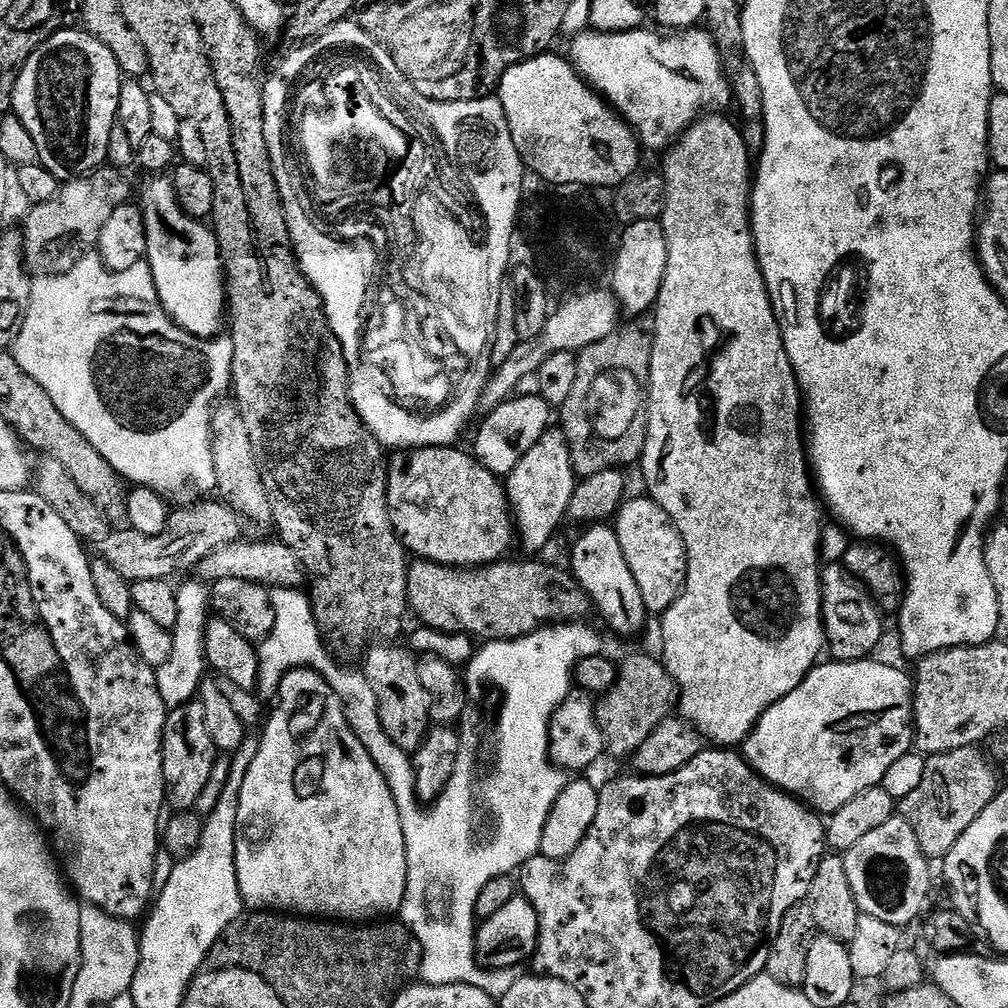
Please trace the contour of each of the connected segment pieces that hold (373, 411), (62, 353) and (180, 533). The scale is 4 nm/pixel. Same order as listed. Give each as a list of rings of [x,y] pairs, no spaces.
[[[353,367],[348,370],[348,392],[351,394],[356,406],[356,413],[360,420],[376,436],[376,441],[380,443],[385,450],[407,450],[410,448],[442,448],[453,443],[452,440],[459,434],[464,426],[466,416],[478,406],[478,396],[475,391],[464,392],[453,395],[451,407],[448,411],[433,416],[432,420],[416,420],[415,417],[408,416],[407,410],[396,412],[388,400],[371,389],[366,378],[361,373],[356,373]]]
[[[86,254],[74,266],[74,270],[66,270],[60,276],[45,276],[33,279],[32,282],[32,307],[24,325],[20,327],[20,333],[15,344],[10,349],[11,355],[15,356],[18,366],[50,394],[50,399],[58,410],[62,410],[62,418],[74,426],[114,466],[114,470],[119,474],[120,479],[132,486],[142,488],[153,488],[161,494],[176,492],[179,488],[184,488],[187,484],[193,484],[196,488],[201,488],[204,494],[211,493],[216,486],[216,475],[214,474],[214,458],[212,457],[212,410],[216,407],[220,396],[224,391],[233,387],[232,363],[234,362],[234,346],[232,337],[228,334],[221,334],[211,338],[201,338],[191,336],[186,330],[180,327],[164,313],[162,302],[158,298],[158,290],[154,286],[152,271],[147,259],[139,260],[130,270],[112,272],[100,259],[99,255]]]
[[[204,498],[201,504],[192,504],[189,508],[178,509],[177,512],[175,509],[169,515],[168,525],[166,530],[162,530],[162,534],[138,534],[138,530],[127,526],[121,527],[121,532],[109,531],[107,538],[99,541],[98,548],[100,550],[98,550],[98,556],[114,566],[114,569],[122,574],[122,578],[129,582],[146,582],[150,578],[167,580],[175,577],[175,572],[191,573],[196,564],[202,562],[202,558],[206,558],[206,554],[218,550],[218,546],[239,540],[242,536],[242,532],[240,532],[242,517],[219,499],[208,499],[212,498]]]

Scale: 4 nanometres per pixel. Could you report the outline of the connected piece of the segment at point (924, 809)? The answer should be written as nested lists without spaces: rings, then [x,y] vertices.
[[[973,746],[929,755],[924,761],[922,780],[910,794],[906,794],[904,800],[899,801],[899,815],[910,822],[910,830],[914,830],[914,838],[918,838],[920,851],[929,861],[939,861],[947,856],[954,842],[962,838],[978,814],[982,814],[982,810],[986,810],[986,806],[990,806],[996,797],[997,769],[993,761],[985,753],[984,757],[980,750]]]

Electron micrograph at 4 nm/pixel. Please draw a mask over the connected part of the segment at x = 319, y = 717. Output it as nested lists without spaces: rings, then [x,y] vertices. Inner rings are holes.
[[[294,668],[291,672],[287,672],[282,678],[280,687],[276,689],[274,697],[276,709],[272,713],[267,713],[266,723],[263,725],[264,732],[260,736],[260,749],[254,757],[254,763],[250,765],[250,770],[246,774],[246,782],[242,782],[242,798],[238,798],[238,826],[236,827],[236,869],[238,870],[238,886],[240,893],[244,899],[245,905],[252,910],[279,910],[284,914],[307,914],[312,918],[327,917],[332,922],[372,922],[377,918],[392,918],[400,911],[400,907],[404,904],[404,895],[406,894],[406,842],[402,834],[402,818],[398,814],[398,806],[394,802],[394,794],[390,790],[390,786],[386,782],[386,778],[382,774],[382,770],[378,770],[378,766],[374,762],[374,758],[370,758],[370,754],[366,750],[366,746],[362,746],[362,742],[354,734],[354,730],[348,725],[348,719],[344,713],[342,702],[338,698],[338,694],[334,694],[334,690],[330,690],[330,686],[322,677],[312,668]]]

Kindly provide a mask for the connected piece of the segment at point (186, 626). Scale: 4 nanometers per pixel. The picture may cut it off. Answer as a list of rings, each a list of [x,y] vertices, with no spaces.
[[[192,578],[189,584],[179,585],[176,597],[178,622],[170,629],[174,650],[170,650],[170,658],[166,658],[164,665],[156,669],[158,694],[162,694],[162,702],[169,710],[197,699],[200,686],[206,679],[204,631],[210,619],[210,592],[199,579]]]

